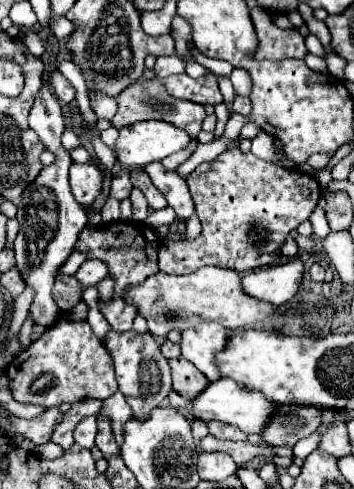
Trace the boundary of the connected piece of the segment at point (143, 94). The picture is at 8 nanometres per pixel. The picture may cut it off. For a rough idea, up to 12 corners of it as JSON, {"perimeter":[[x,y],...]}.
{"perimeter":[[158,79],[118,95],[112,127],[160,119],[200,133],[206,111],[166,95]]}

